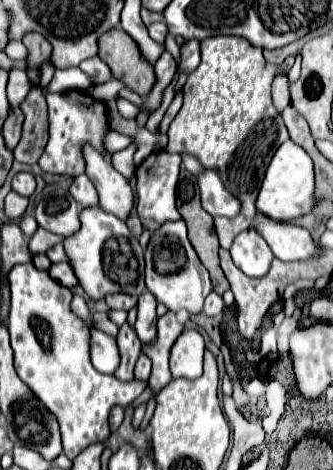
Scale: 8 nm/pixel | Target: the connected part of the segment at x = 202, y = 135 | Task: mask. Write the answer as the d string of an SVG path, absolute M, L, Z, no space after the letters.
M215 36L201 40L201 64L189 74L183 86L183 106L175 120L169 126L169 144L167 152L173 154L191 154L195 156L207 170L217 170L225 188L237 196L243 204L243 212L237 216L239 224L225 224L225 230L217 226L217 236L221 248L229 248L237 234L251 226L255 216L255 200L259 196L259 188L277 148L289 138L289 132L283 124L281 114L275 110L271 100L271 82L277 74L281 74L283 66L269 64L263 58L263 50L251 46L247 40L237 36Z

